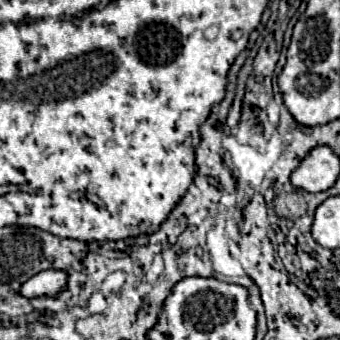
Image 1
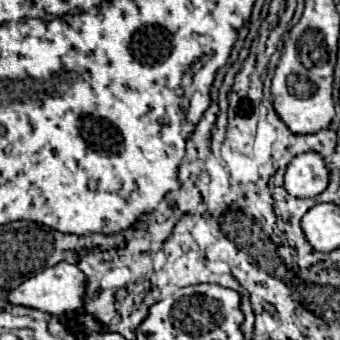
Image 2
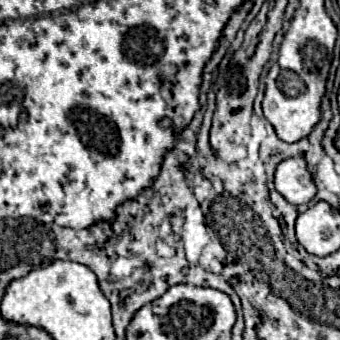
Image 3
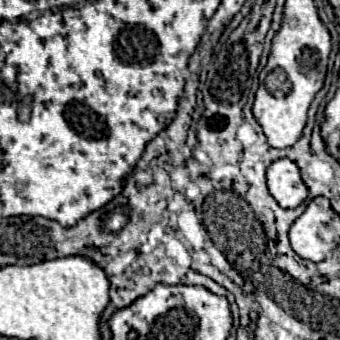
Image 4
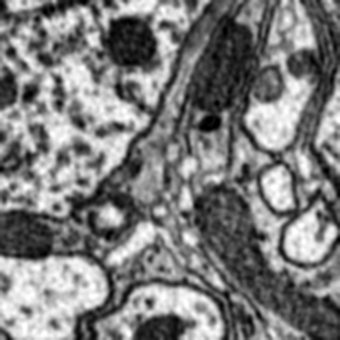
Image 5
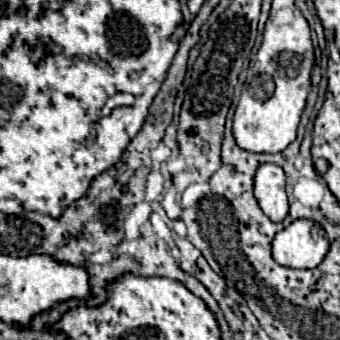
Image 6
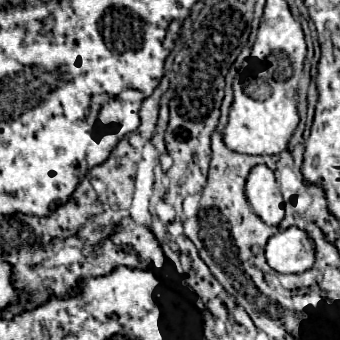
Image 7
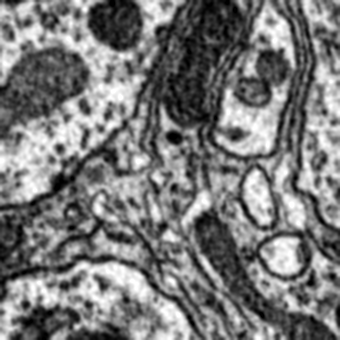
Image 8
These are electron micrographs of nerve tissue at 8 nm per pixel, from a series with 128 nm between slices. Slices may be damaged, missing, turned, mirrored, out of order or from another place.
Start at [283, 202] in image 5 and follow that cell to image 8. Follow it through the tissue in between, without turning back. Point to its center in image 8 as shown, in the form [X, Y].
[257, 199]

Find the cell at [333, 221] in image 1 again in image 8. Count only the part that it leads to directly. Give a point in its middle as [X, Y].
[286, 255]

